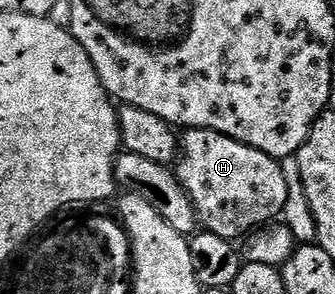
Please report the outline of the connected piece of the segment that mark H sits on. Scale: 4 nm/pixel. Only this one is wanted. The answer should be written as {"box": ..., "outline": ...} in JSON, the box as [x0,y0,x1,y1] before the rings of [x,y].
{"box":[176,127,290,241],"outline":[[[192,127],[180,135],[176,174],[188,193],[199,224],[205,230],[231,241],[279,218],[290,199],[290,183],[279,160],[227,135]]]}

